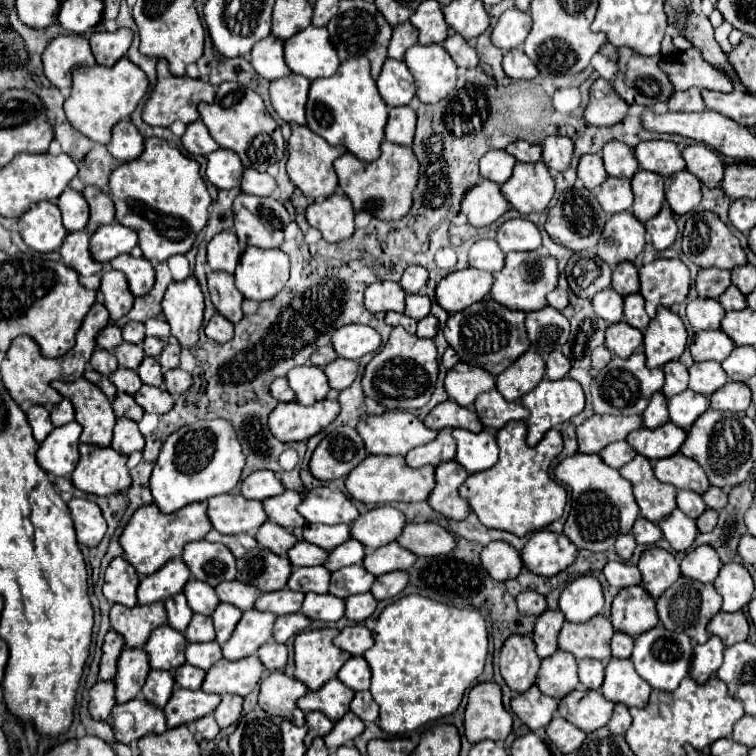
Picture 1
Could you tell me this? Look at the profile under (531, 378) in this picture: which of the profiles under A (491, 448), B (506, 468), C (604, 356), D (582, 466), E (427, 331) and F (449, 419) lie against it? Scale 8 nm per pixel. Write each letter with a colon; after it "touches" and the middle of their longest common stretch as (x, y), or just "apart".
A: apart
B: apart
C: apart
D: apart
E: apart
F: apart

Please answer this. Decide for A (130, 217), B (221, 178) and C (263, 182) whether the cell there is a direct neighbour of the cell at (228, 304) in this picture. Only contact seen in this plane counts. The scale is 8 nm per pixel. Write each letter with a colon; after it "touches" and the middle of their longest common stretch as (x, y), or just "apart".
A: apart
B: apart
C: apart

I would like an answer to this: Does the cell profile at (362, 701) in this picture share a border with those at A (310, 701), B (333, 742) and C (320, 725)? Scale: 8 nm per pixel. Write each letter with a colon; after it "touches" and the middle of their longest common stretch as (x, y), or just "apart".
A: touches (351, 701)
B: touches (357, 717)
C: apart

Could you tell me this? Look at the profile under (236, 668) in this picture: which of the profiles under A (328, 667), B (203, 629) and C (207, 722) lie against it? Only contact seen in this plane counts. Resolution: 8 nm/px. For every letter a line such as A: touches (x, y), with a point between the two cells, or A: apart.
A: apart
B: apart
C: apart

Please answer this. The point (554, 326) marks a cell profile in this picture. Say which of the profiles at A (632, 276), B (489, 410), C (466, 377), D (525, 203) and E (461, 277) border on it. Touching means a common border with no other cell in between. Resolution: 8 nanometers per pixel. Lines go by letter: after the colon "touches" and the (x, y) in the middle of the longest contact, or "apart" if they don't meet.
A: apart
B: apart
C: apart
D: apart
E: apart

